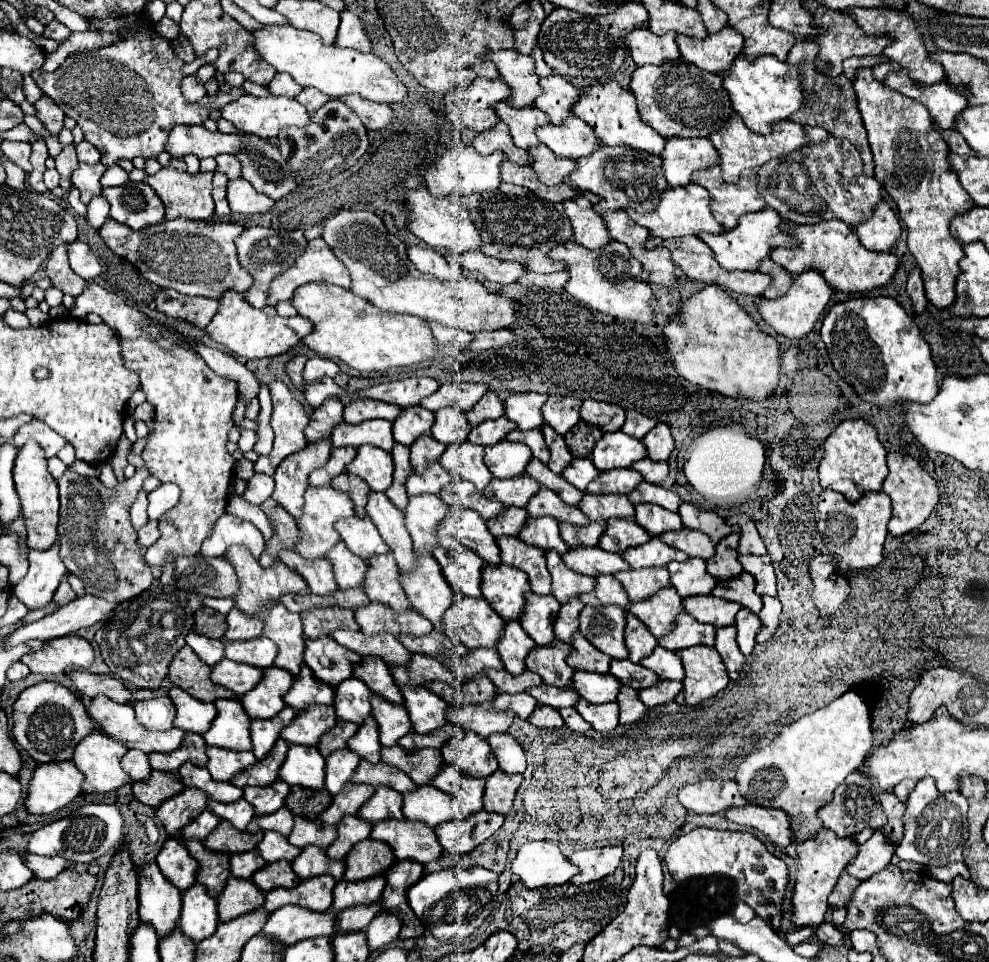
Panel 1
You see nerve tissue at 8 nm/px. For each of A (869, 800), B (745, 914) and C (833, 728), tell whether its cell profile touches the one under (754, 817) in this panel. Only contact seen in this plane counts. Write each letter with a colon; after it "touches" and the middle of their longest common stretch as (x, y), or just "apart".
A: apart
B: apart
C: touches (784, 813)

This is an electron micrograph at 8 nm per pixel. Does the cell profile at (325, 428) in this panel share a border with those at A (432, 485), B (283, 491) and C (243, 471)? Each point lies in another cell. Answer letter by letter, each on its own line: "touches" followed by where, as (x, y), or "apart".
A: apart
B: touches (318, 439)
C: apart

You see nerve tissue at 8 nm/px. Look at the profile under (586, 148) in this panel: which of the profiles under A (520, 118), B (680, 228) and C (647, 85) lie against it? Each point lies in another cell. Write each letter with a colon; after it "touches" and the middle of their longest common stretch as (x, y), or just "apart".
A: touches (536, 134)
B: apart
C: apart

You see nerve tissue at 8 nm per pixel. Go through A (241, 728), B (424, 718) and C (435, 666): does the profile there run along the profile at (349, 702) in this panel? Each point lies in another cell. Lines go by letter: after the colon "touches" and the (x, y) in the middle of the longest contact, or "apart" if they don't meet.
A: apart
B: apart
C: apart

